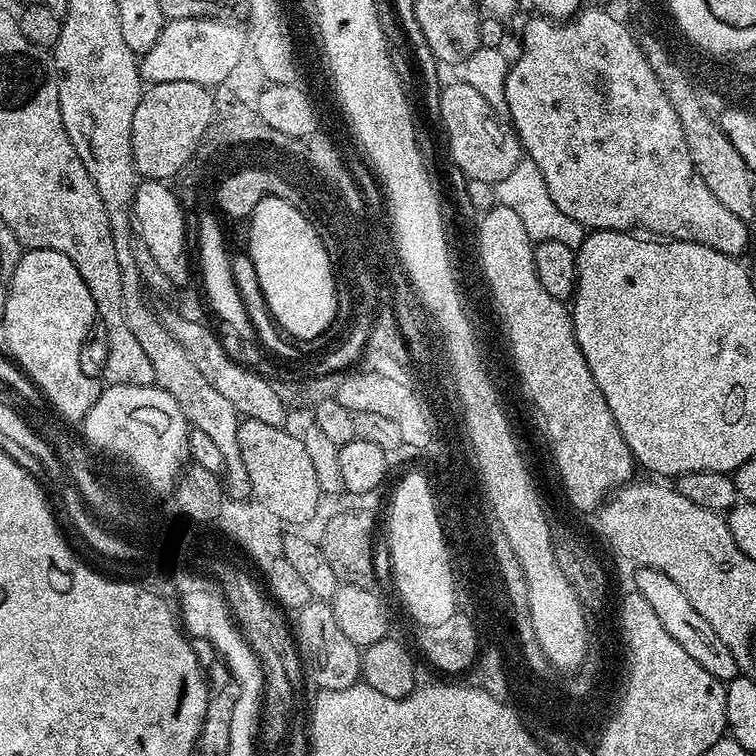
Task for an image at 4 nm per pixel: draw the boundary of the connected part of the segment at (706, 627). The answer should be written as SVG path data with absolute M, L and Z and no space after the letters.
M637 567L635 572L635 591L640 592L642 598L646 598L646 602L650 602L650 606L654 610L654 614L658 614L662 626L666 626L666 634L670 634L670 638L674 638L674 642L678 642L678 646L682 646L682 650L686 650L686 654L690 654L690 658L694 658L694 662L698 662L698 666L710 670L710 674L714 674L714 678L725 682L740 675L738 662L734 662L734 654L730 654L726 642L722 642L722 638L718 638L718 634L714 634L710 622L706 622L706 618L702 618L702 614L698 614L698 610L694 610L694 606L690 606L690 598L686 598L686 594L682 594L682 590L678 590L678 586L674 586L674 582L670 582L670 578L666 578L666 574L653 568L642 567Z

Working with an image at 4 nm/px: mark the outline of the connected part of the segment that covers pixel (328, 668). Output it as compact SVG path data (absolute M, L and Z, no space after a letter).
M313 598L310 603L306 606L302 606L298 611L295 613L296 616L296 641L294 641L295 647L298 649L300 654L300 664L304 667L304 678L305 681L310 685L313 684L313 689L319 690L321 692L325 692L326 690L346 690L350 686L354 686L358 683L361 679L360 674L360 657L362 655L362 649L359 648L354 642L350 642L350 638L346 638L346 633L341 630L338 626L338 621L334 619L334 610L332 609L331 603L326 600L319 600Z

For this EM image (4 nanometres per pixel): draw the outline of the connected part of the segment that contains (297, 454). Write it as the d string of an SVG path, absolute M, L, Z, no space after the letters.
M241 419L238 450L242 454L242 462L246 462L246 474L250 474L251 495L255 503L285 525L304 524L319 510L322 491L301 437L296 434L291 436L286 429L284 426L266 426L266 422Z

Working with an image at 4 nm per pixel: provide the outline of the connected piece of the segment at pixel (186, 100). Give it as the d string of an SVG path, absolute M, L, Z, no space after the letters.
M162 82L143 89L138 110L134 110L134 130L132 131L132 153L137 173L145 180L171 181L171 176L180 176L188 166L203 132L210 126L214 114L212 92L198 82Z

